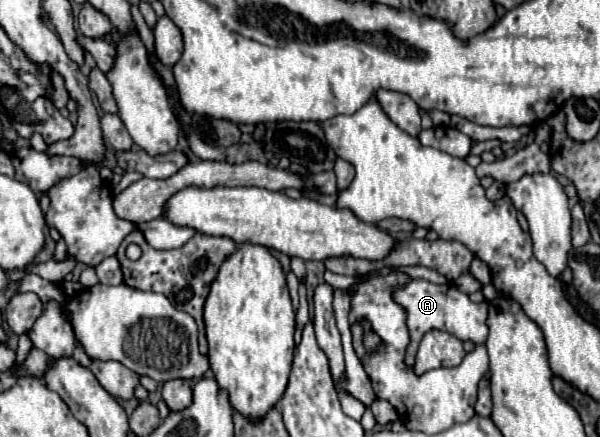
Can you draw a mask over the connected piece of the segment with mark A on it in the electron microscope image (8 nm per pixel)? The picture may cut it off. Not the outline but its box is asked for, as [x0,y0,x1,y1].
[392,279,488,367]

